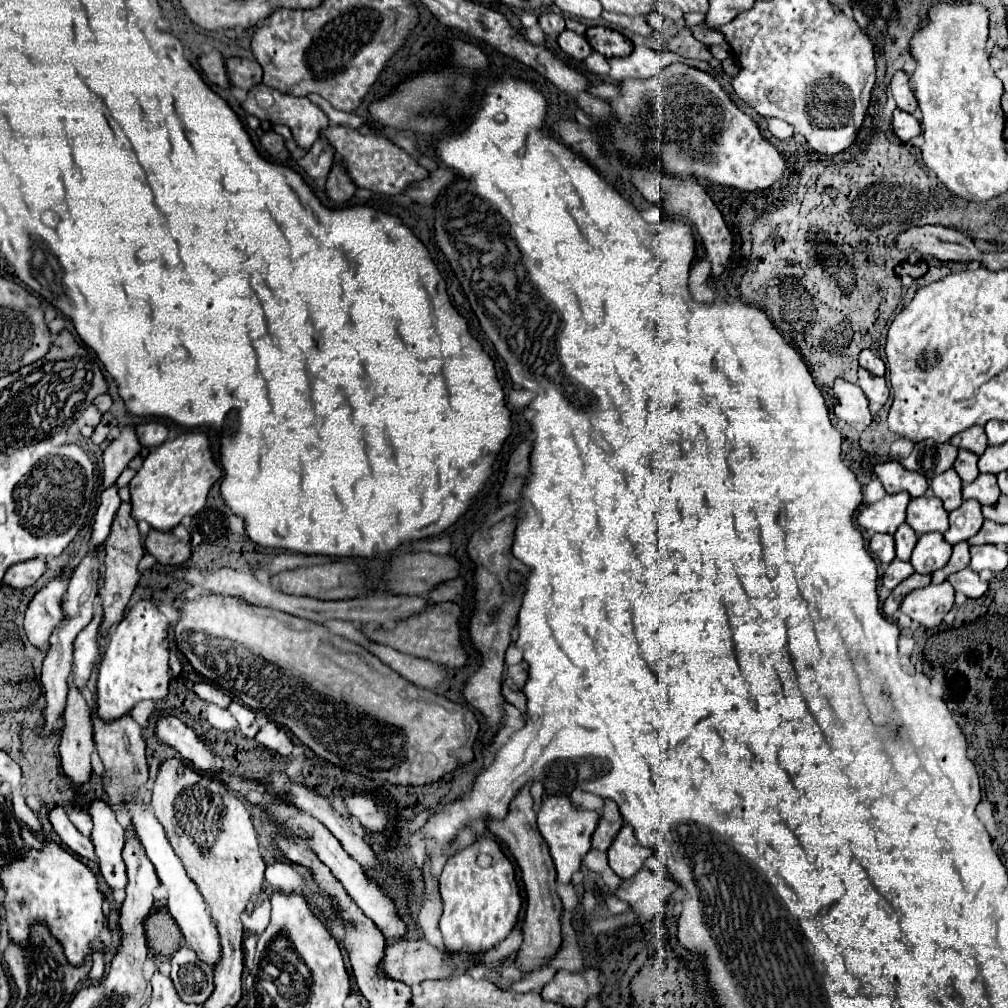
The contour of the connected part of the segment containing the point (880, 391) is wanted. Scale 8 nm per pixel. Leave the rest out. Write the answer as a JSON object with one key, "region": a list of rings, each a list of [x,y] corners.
{"region":[[[859,368],[859,388],[865,392],[867,400],[873,404],[885,404],[889,400],[889,388],[885,378],[873,376],[865,368]]]}

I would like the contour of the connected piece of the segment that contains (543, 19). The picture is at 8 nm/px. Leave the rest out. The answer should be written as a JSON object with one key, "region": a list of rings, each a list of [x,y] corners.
{"region":[[[543,12],[539,16],[539,26],[543,28],[545,34],[561,34],[565,30],[565,20],[561,14],[553,14],[553,12]]]}

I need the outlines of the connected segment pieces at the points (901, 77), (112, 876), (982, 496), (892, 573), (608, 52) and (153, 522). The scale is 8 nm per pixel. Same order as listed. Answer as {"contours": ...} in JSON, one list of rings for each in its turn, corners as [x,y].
{"contours":[[[[903,70],[895,72],[895,76],[893,76],[891,84],[889,84],[889,92],[891,92],[891,96],[895,98],[899,110],[913,112],[913,110],[917,108],[917,100],[915,100],[915,96],[913,96],[911,86],[909,86],[909,76],[907,76]]],[[[95,800],[91,802],[91,818],[93,818],[93,836],[91,842],[95,846],[95,854],[99,858],[99,870],[111,890],[123,890],[127,886],[125,862],[121,858],[125,832],[115,820],[113,810],[107,802]]],[[[979,474],[975,482],[963,486],[963,500],[975,498],[981,504],[995,504],[999,498],[999,486],[995,474]]],[[[895,558],[895,560],[889,564],[889,568],[885,570],[885,574],[883,574],[883,586],[889,588],[889,590],[893,590],[899,582],[903,582],[905,578],[909,578],[911,574],[913,574],[911,562],[903,562],[903,560]]],[[[595,26],[585,32],[585,38],[589,40],[591,48],[603,54],[605,58],[615,58],[615,56],[629,56],[633,50],[633,42],[625,38],[621,32],[605,28],[605,26]]],[[[151,420],[137,426],[137,436],[141,444],[153,450],[147,454],[141,470],[129,484],[133,498],[133,518],[145,520],[151,528],[161,532],[177,526],[183,516],[193,516],[203,510],[211,486],[221,478],[221,468],[213,460],[207,432],[183,432],[173,440],[167,440],[167,434],[169,426],[163,420]]]]}

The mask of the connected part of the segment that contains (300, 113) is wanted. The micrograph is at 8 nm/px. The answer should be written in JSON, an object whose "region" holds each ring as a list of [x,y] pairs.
{"region":[[[257,84],[255,88],[251,88],[251,90],[247,92],[247,100],[241,102],[241,108],[243,108],[247,114],[257,116],[261,122],[269,120],[271,124],[285,124],[285,126],[289,126],[295,144],[297,144],[299,148],[303,148],[303,150],[309,150],[309,148],[313,146],[313,142],[319,138],[319,132],[329,124],[325,112],[323,112],[319,106],[315,106],[309,98],[289,96],[289,94],[281,94],[281,92],[277,92],[277,90],[269,92],[269,94],[273,96],[273,104],[271,104],[269,108],[263,108],[263,106],[257,102],[257,94],[261,94],[261,92],[269,92],[269,88],[265,88],[265,84]]]}

